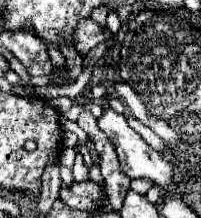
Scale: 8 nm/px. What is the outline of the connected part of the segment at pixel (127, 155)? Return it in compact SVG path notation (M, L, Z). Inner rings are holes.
M104 109L102 117L98 119L98 127L110 137L110 141L116 145L116 151L118 151L118 161L124 169L124 173L130 177L130 179L148 179L152 181L154 187L160 187L164 191L170 191L170 187L174 185L172 183L172 177L174 177L174 163L164 159L158 151L154 151L128 123L126 123L126 117L122 113L116 113L114 109Z

